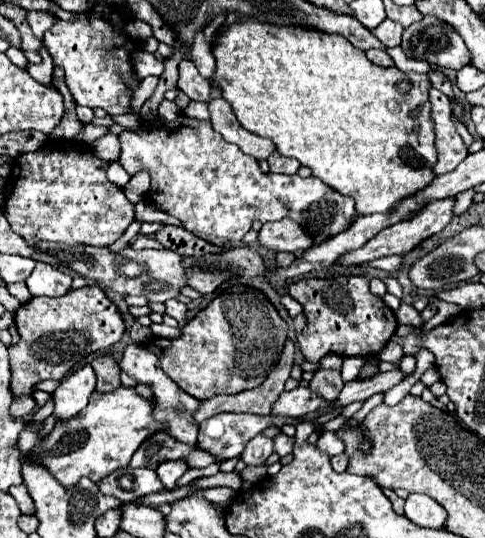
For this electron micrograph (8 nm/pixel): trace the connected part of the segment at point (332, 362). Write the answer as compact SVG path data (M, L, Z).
M325 355L321 361L319 361L319 367L317 367L317 371L319 369L341 369L341 365L343 365L343 359L339 357L339 355Z

